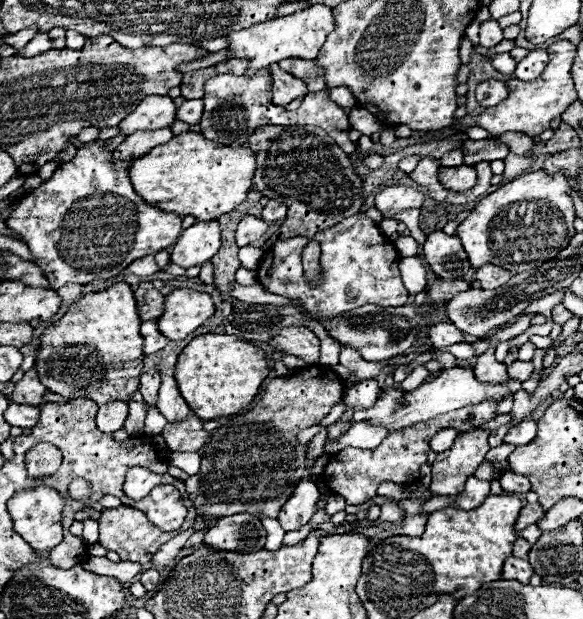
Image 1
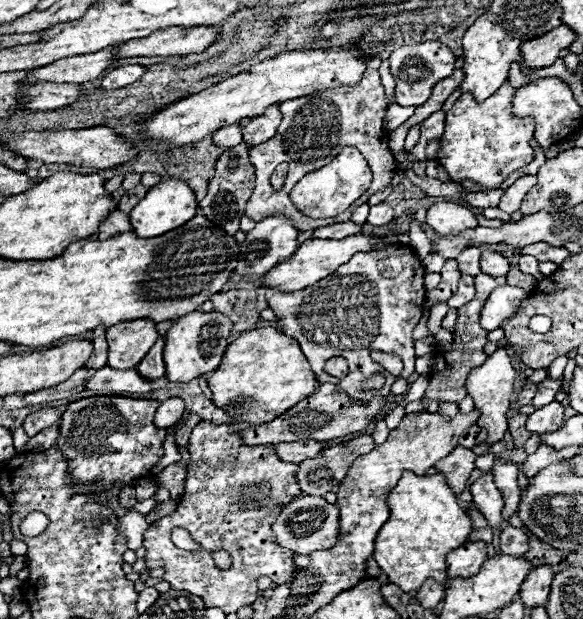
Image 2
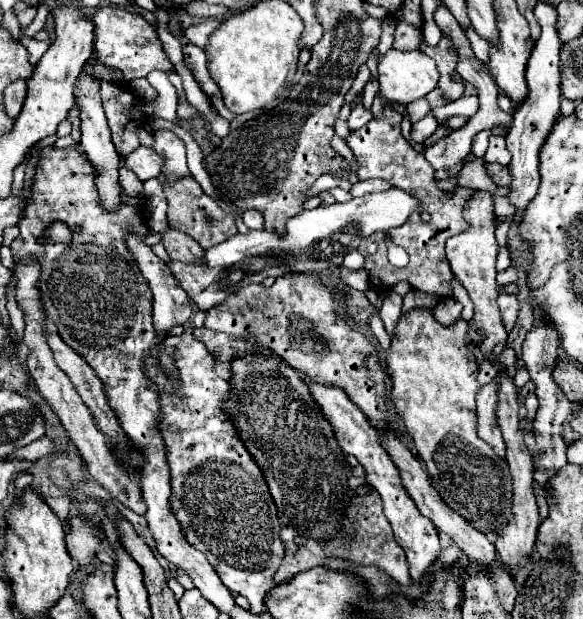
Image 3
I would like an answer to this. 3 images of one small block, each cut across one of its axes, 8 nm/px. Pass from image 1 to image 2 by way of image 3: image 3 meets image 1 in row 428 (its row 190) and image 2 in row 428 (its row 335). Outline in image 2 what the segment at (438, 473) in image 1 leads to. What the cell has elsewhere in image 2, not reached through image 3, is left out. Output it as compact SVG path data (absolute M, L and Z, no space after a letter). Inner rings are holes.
M498 348L494 354L488 356L488 360L480 366L480 368L472 368L468 378L466 378L466 390L468 396L474 400L476 410L480 410L480 418L478 418L478 426L488 430L488 438L484 444L496 444L498 440L502 440L506 428L508 428L508 420L506 420L506 412L510 408L510 400L512 400L512 386L516 380L516 370L512 368L510 356L506 352L506 348Z

